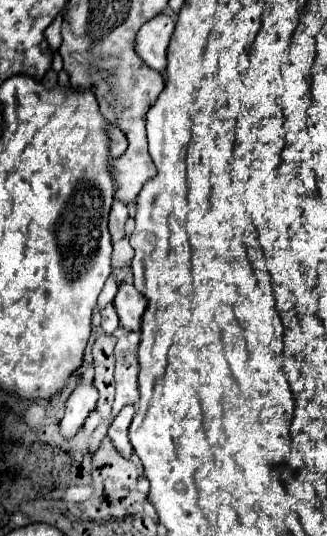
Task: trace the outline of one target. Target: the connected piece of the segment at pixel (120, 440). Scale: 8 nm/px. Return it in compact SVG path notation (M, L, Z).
M134 405L124 407L124 409L118 413L118 417L112 421L110 429L108 429L108 437L112 439L114 447L120 451L120 455L122 455L124 459L130 459L130 457L132 457L132 445L130 445L130 441L128 441L128 427L130 427L130 423L132 423L134 411L136 411Z

